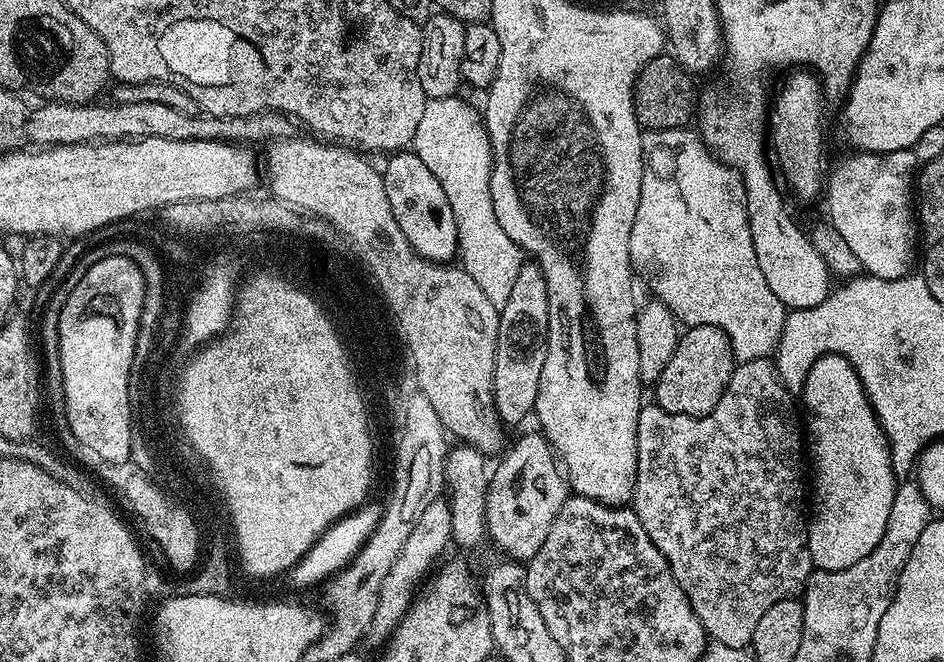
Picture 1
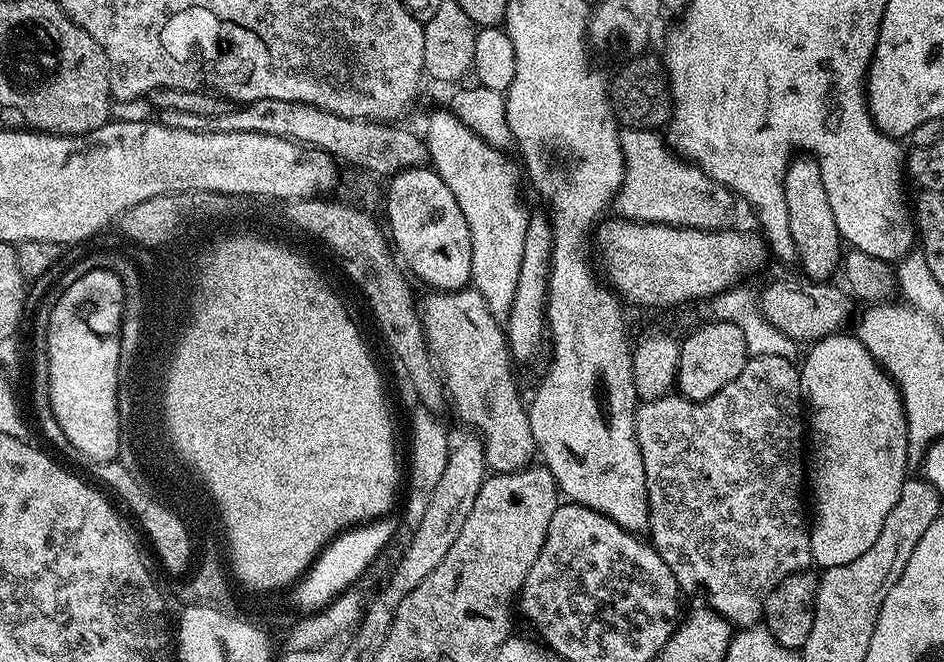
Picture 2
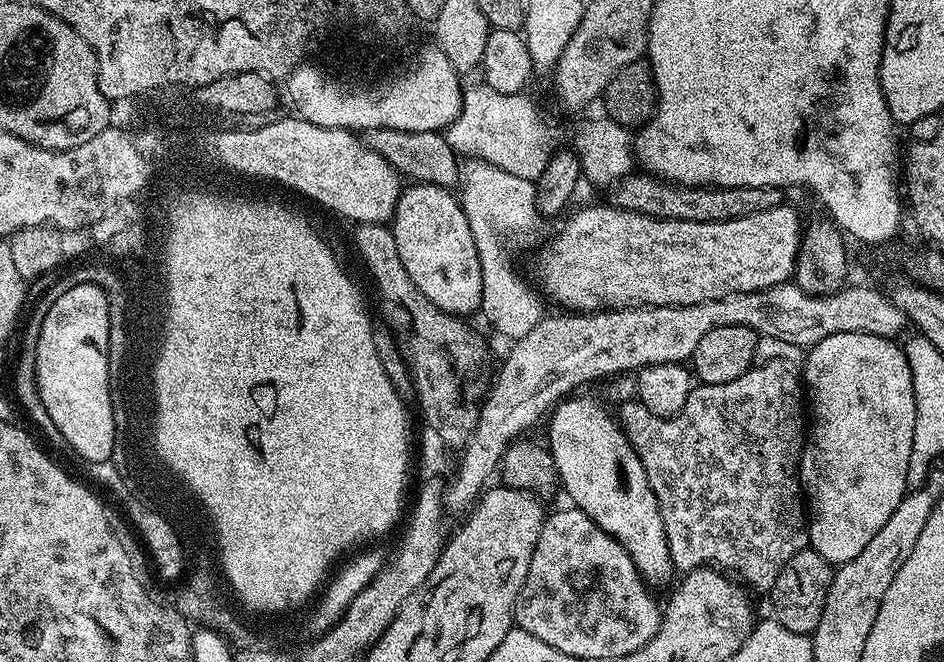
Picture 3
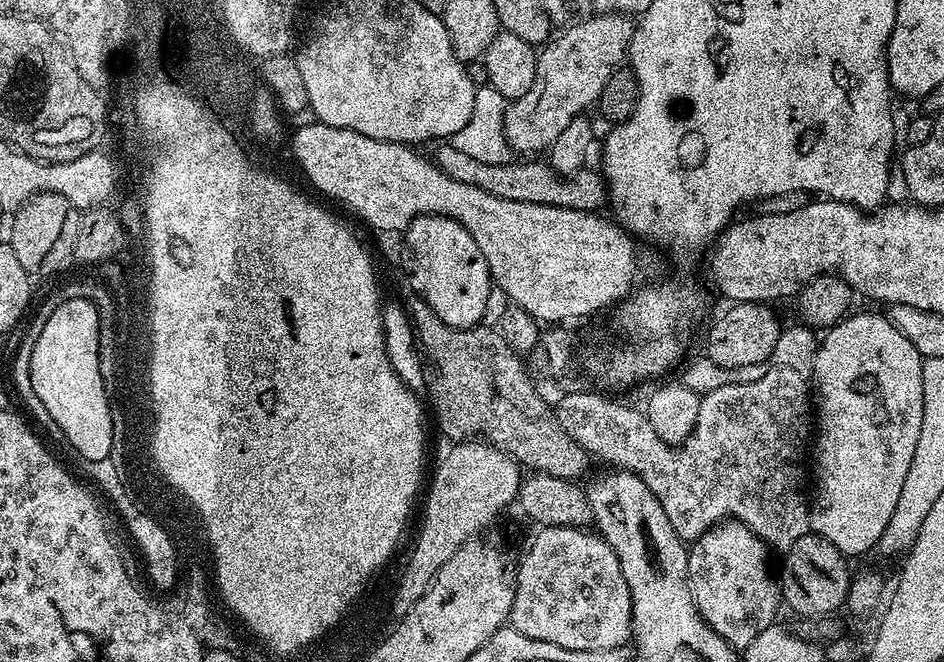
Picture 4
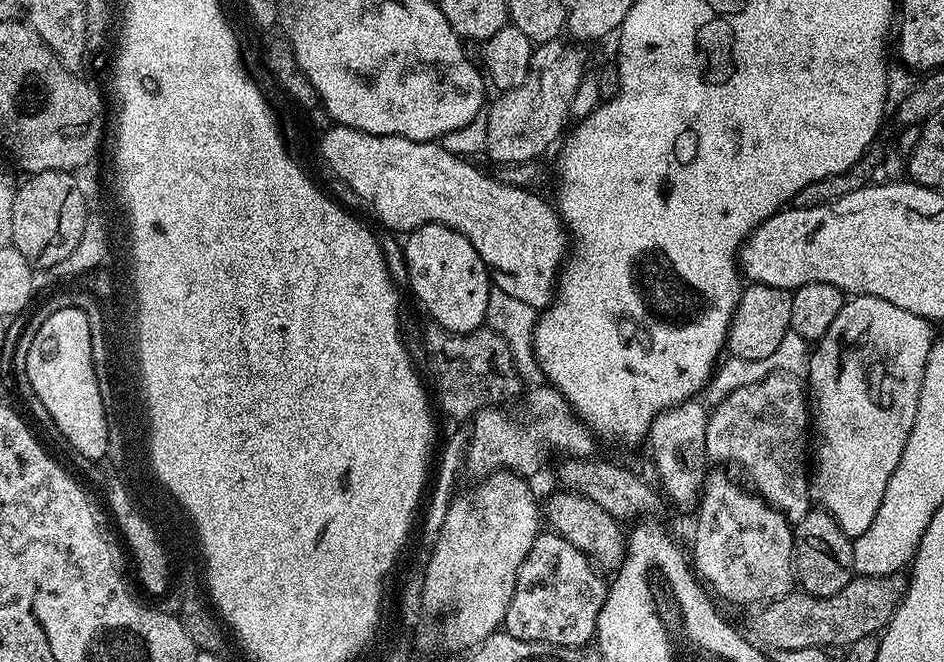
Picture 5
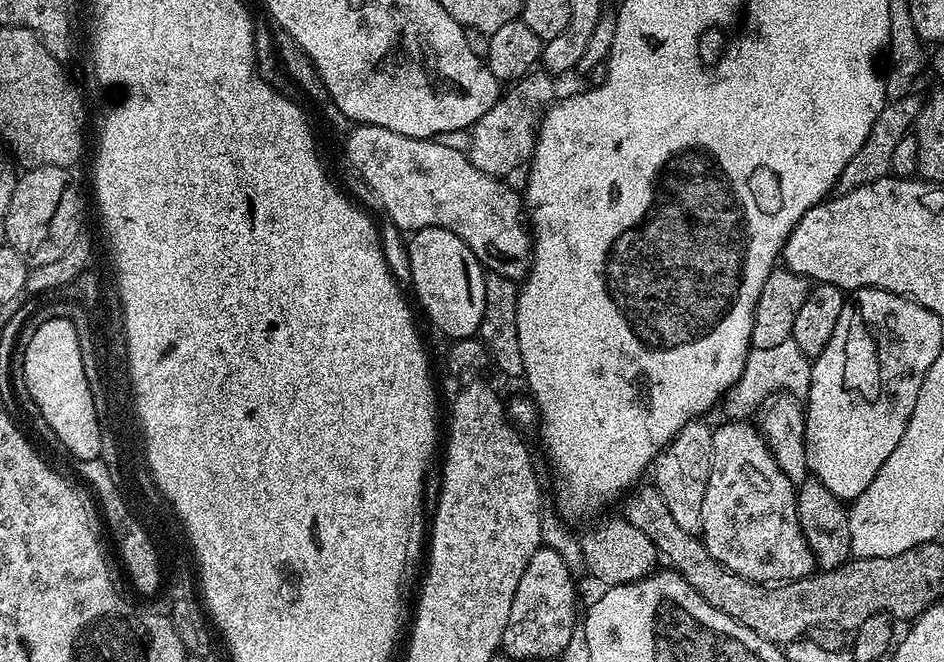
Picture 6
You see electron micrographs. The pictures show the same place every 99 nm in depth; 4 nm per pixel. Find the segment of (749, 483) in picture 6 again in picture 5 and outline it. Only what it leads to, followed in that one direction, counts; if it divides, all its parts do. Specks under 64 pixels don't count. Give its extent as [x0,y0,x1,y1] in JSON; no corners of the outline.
[690,472,797,606]

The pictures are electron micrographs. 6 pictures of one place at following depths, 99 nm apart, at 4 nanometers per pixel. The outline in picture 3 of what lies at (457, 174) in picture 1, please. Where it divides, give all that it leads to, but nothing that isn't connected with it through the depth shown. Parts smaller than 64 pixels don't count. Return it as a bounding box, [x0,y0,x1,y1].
[460,159,546,340]

